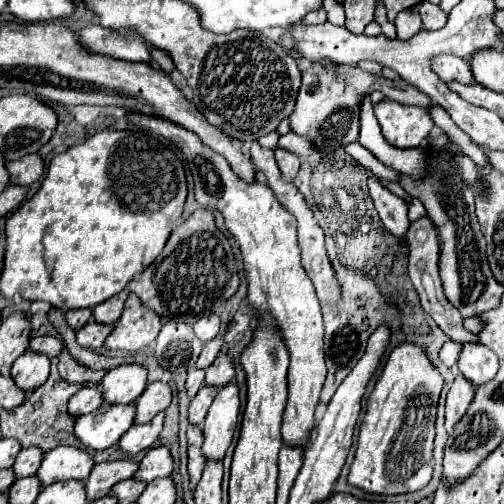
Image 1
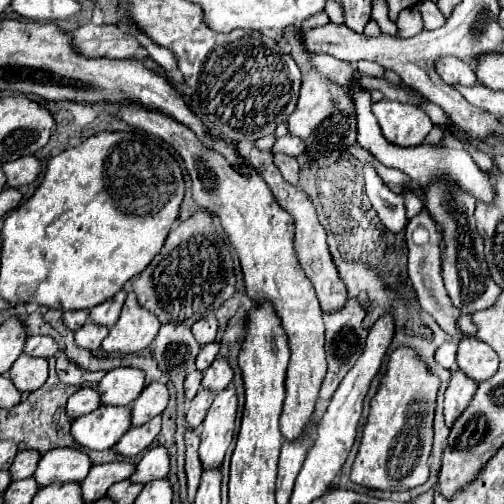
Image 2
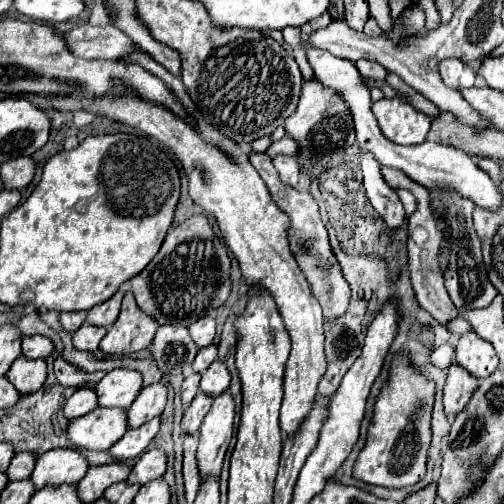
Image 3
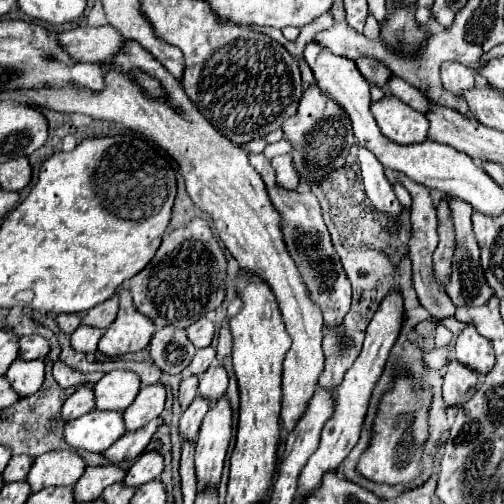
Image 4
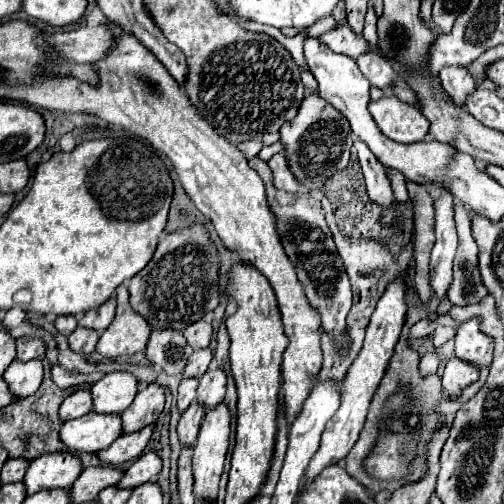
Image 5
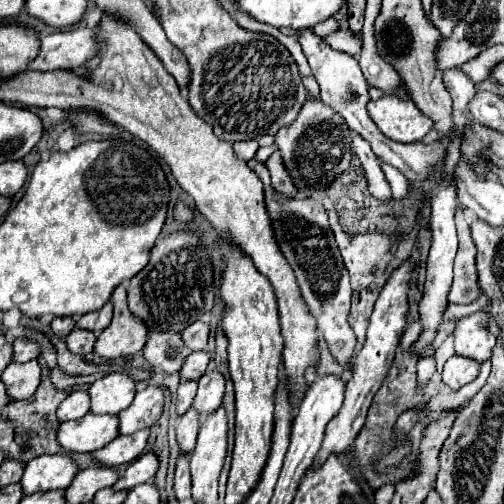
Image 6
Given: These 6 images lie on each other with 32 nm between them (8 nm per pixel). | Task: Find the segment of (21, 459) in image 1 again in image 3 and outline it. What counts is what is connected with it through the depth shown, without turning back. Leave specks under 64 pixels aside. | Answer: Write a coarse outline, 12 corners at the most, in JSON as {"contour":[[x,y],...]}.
{"contour":[[16,454],[6,470],[8,480],[26,480],[36,454]]}

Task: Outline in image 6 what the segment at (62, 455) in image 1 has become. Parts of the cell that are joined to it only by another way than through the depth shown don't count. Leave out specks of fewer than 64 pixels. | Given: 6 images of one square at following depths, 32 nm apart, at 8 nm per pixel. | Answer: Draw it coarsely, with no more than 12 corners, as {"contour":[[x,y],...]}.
{"contour":[[38,456],[24,468],[24,494],[64,490],[76,476],[68,456]]}

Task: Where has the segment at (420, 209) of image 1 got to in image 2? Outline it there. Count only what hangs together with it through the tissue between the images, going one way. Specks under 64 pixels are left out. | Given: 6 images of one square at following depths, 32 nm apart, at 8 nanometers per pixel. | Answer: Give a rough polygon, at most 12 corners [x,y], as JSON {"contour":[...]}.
{"contour":[[410,190],[402,192],[408,218],[420,212],[422,204]]}

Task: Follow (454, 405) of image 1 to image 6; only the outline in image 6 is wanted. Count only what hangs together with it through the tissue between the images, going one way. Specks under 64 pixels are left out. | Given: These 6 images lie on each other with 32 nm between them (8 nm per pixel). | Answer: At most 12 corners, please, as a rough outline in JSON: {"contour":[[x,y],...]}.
{"contour":[[452,356],[442,380],[450,388],[472,382],[480,372],[476,360]]}

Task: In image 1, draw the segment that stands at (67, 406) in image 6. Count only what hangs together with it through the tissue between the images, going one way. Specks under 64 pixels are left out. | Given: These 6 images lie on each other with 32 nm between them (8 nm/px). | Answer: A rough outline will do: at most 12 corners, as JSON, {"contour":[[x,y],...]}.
{"contour":[[96,386],[80,388],[68,402],[72,418],[90,414],[102,406]]}

